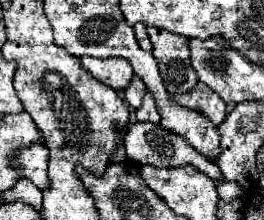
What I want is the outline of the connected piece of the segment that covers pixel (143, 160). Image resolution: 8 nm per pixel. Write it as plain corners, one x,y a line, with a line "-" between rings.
137,122
137,124
131,124
129,126
129,132
127,132
127,138
125,138
125,152
127,152
127,158
139,166
157,166
157,168
171,168
171,166
187,166
187,164
193,164
197,170
201,170
203,174
207,174
211,180
215,180
217,184
217,192
221,196
221,200
225,202
233,202
239,198
239,194
243,192
243,188
237,184
237,182
227,182
223,180
223,174
221,170
209,162
207,158
203,158
199,152
193,150
193,146
189,146
181,136
177,134
171,134
169,130
165,130
163,126
159,124
147,124
147,122

